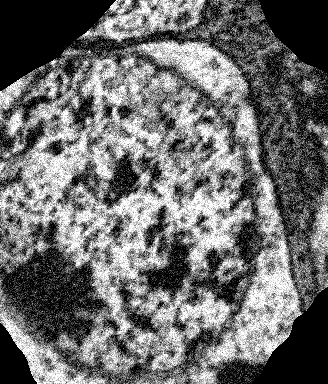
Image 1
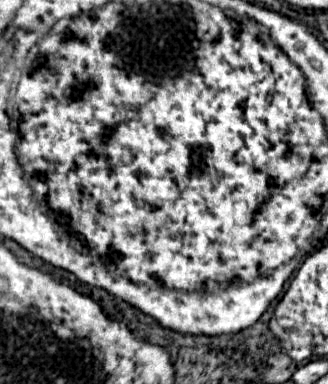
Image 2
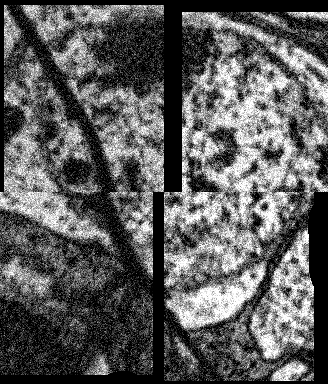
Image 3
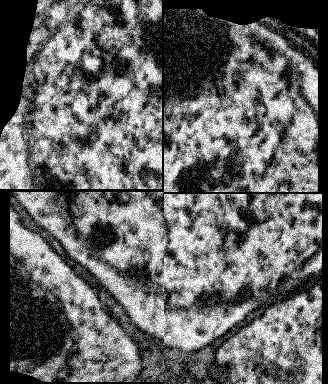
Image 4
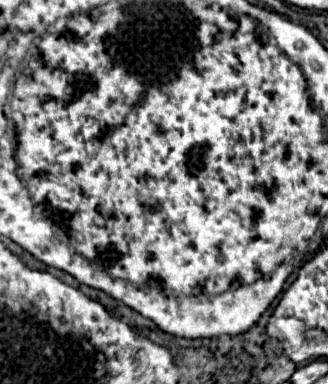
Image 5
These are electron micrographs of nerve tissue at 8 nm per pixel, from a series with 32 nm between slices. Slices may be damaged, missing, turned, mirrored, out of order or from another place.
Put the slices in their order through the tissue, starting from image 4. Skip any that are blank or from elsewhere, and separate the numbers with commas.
4, 5, 2, 1, 3

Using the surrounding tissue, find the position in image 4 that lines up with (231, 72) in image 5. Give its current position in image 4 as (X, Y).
(251, 103)

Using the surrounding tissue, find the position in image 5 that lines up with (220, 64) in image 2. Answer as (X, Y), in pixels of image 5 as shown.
(220, 64)

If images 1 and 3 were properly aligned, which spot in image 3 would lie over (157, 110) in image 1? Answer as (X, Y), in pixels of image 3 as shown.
(206, 242)

